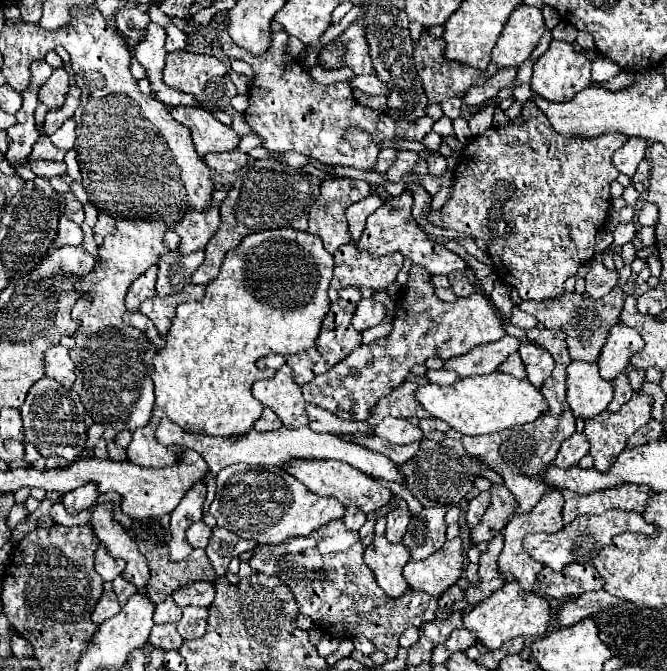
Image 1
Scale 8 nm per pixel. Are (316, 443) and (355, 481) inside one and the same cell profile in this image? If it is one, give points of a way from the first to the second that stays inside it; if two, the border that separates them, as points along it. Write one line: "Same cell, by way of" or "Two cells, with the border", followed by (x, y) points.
Two cells, with the border (283, 467), (289, 461), (299, 459), (335, 460), (345, 462), (357, 468), (360, 472), (365, 472), (368, 476), (373, 477)

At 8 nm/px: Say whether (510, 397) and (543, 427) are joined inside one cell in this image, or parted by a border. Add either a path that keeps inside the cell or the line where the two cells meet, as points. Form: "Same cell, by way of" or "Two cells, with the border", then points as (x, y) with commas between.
Two cells, with the border (492, 434), (520, 424), (532, 423), (543, 413), (546, 413), (547, 402), (541, 393), (541, 389)

